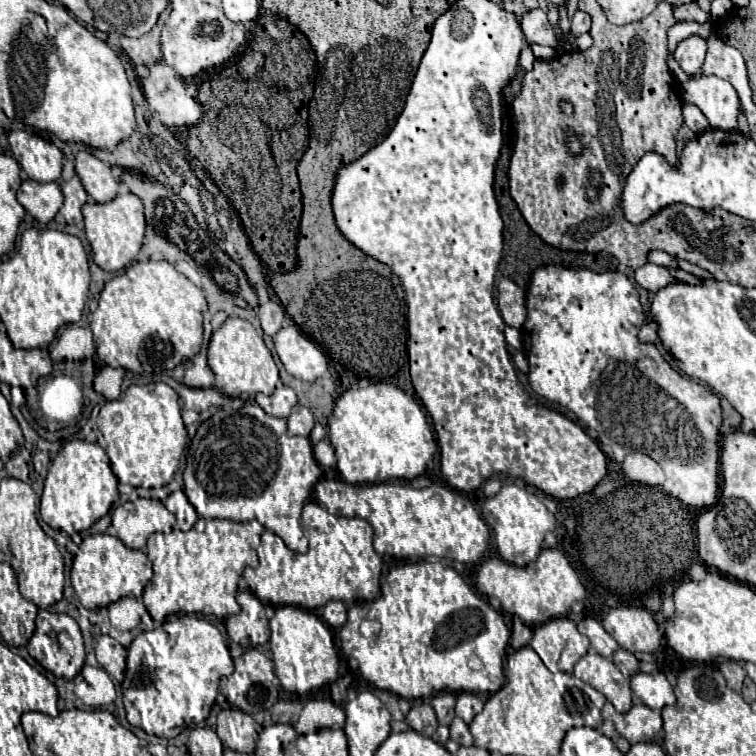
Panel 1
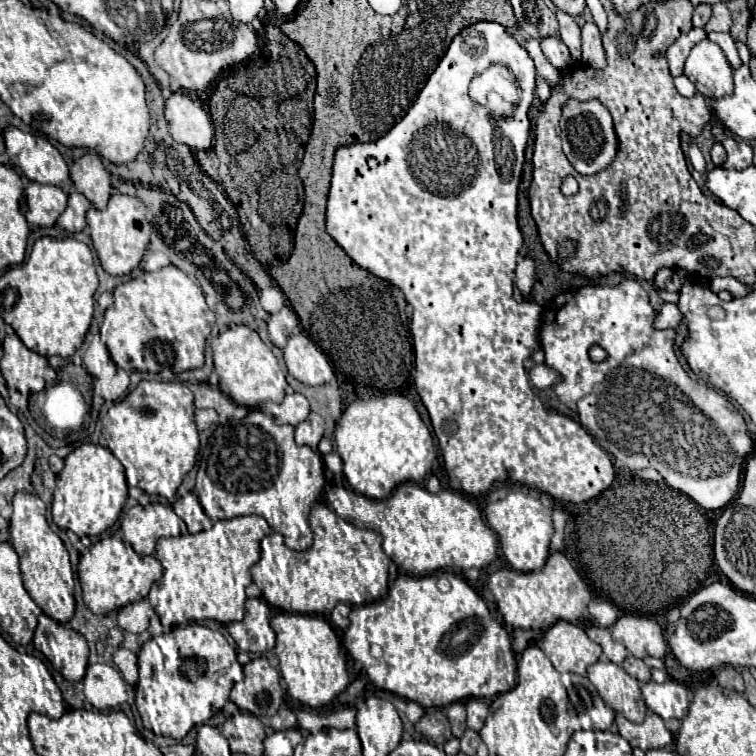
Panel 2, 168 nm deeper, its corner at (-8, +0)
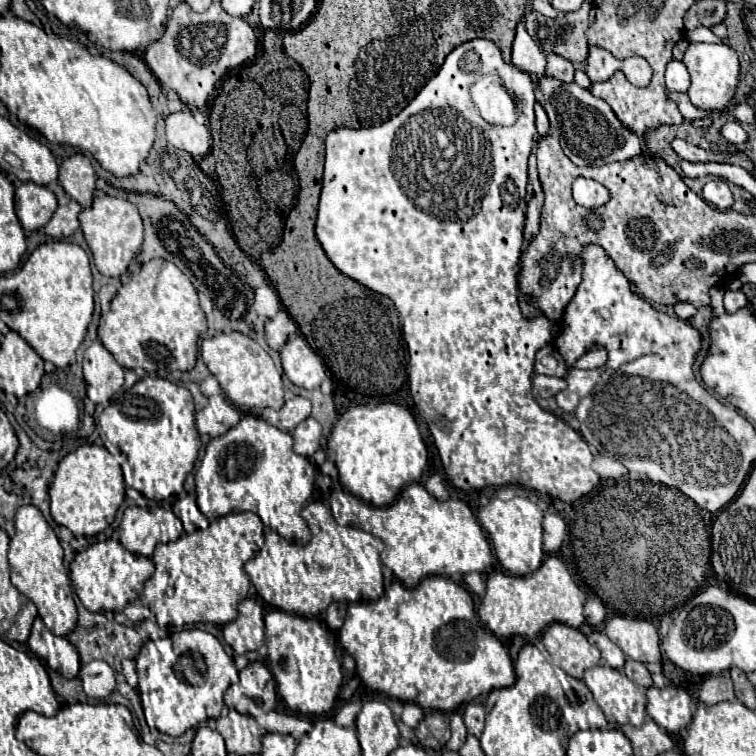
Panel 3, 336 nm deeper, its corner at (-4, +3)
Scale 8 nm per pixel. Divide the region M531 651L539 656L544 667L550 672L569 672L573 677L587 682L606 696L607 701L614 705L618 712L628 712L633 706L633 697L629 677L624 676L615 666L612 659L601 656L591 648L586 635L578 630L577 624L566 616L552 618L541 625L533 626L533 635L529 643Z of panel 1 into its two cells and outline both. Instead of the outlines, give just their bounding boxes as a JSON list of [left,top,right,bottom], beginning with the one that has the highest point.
[[529,616,591,673],[573,647,635,712]]

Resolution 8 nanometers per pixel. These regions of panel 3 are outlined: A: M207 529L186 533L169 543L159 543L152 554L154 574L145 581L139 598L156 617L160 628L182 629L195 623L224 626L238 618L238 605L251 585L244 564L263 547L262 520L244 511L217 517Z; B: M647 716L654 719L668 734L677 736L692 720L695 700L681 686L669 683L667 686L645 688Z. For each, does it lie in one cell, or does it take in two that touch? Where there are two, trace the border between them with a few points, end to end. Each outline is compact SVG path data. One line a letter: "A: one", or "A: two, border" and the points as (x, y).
A: one
B: one

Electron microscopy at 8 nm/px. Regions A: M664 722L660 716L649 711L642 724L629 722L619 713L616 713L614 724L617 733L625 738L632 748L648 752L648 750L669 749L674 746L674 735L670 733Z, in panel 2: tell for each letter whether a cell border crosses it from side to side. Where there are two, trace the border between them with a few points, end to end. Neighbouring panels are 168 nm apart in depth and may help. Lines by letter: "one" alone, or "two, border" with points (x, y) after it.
A: one

